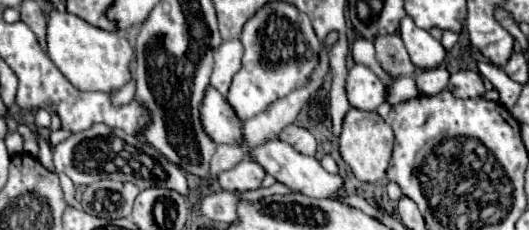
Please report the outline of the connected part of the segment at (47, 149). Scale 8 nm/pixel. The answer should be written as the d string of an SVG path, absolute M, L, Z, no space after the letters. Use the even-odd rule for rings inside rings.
M36 131L34 133L36 135L36 139L38 139L38 145L40 145L40 153L38 153L38 159L40 159L40 163L44 163L44 167L48 167L50 171L54 171L54 165L52 165L52 147L50 147L50 143Z

